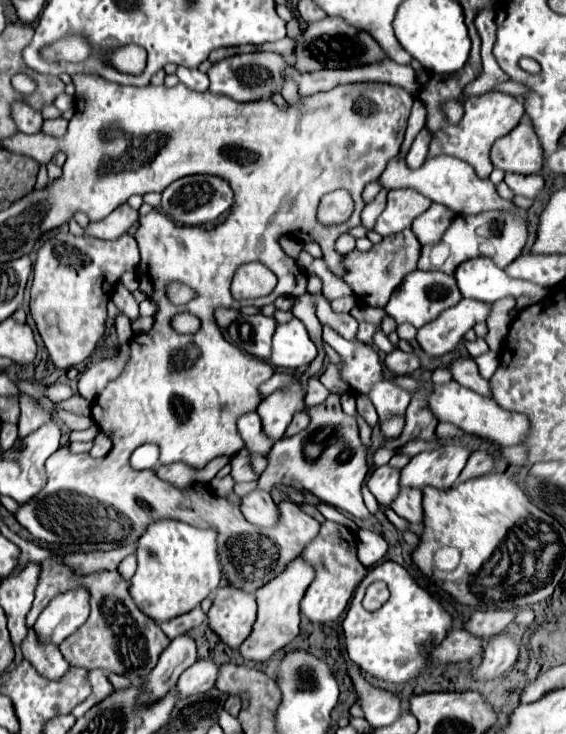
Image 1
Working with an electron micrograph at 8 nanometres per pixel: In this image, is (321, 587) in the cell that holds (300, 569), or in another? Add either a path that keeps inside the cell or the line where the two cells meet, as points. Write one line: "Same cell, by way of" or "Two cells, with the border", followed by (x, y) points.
Two cells, with the border (301, 555), (305, 555), (316, 569), (314, 581), (306, 590), (304, 598), (302, 598), (299, 605), (303, 618)

